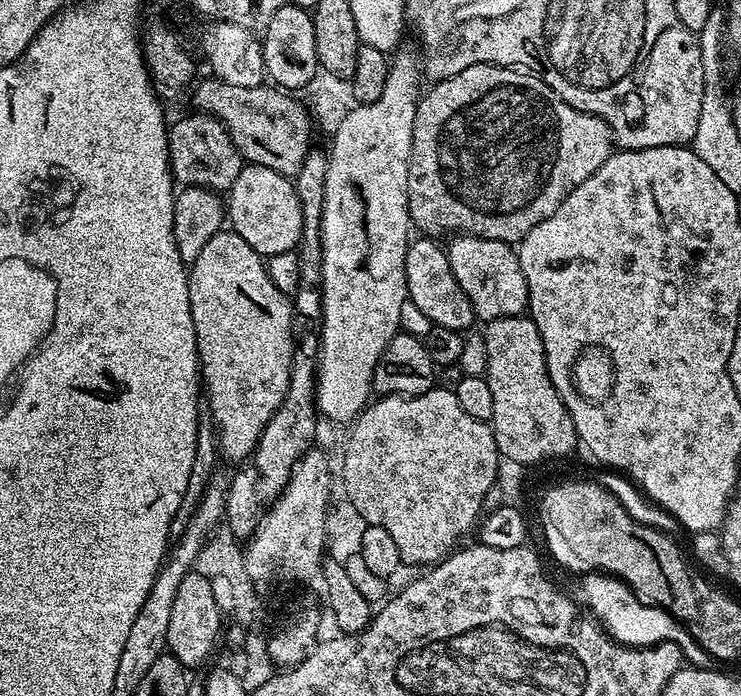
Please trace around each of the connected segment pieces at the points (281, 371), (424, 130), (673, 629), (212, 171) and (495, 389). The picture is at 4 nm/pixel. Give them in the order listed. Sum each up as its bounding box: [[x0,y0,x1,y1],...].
[[188,230,294,461],[408,64,614,246],[580,573,714,668],[168,114,246,193],[482,315,578,466]]

